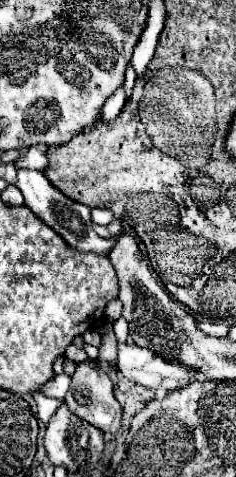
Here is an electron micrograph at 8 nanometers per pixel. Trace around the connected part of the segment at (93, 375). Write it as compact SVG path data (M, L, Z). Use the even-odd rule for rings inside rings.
M86 360L80 362L76 366L76 372L72 374L72 382L70 382L70 390L66 392L64 402L68 404L68 408L80 416L82 420L86 420L88 424L96 426L100 432L104 434L114 434L120 428L120 418L122 418L122 406L120 402L114 398L114 390L112 390L112 380L108 378L108 374L104 374L100 370L100 366L94 360Z

